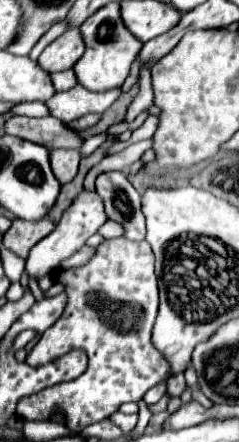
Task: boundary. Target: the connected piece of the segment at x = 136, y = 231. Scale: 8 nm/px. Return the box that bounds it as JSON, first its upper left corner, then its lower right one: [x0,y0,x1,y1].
[95,172,145,240]

